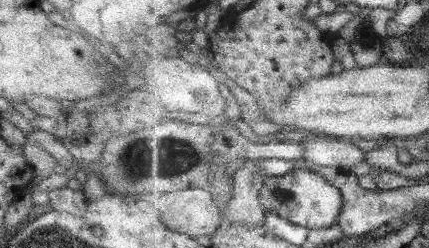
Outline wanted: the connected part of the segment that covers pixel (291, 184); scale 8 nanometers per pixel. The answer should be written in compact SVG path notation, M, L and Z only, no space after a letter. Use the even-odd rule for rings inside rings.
M307 167L297 168L293 173L279 176L267 176L266 187L262 190L262 203L266 211L275 211L282 219L291 221L293 224L301 225L311 229L329 229L338 224L343 214L346 197L342 189L331 184L325 176L314 172Z

